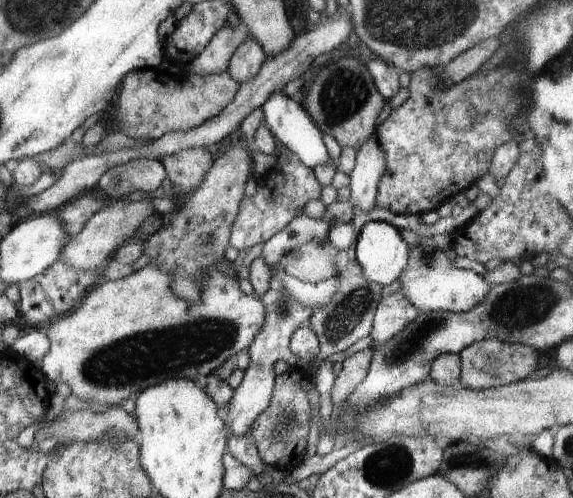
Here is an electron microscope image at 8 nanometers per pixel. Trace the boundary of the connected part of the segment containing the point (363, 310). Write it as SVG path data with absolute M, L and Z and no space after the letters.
M349 262L345 271L337 275L337 291L323 307L315 309L307 324L317 335L320 345L319 359L325 360L333 353L345 351L353 343L370 335L374 315L381 299L382 285L369 281L359 263Z

